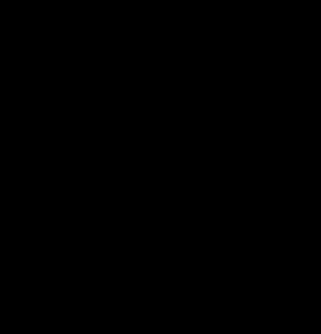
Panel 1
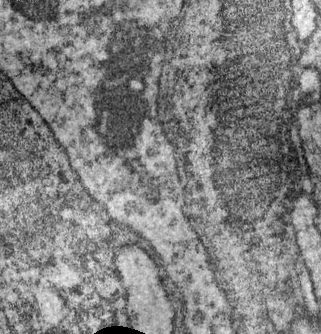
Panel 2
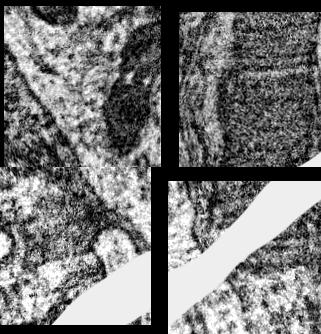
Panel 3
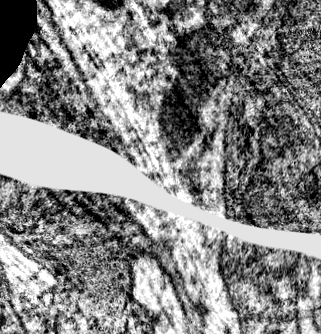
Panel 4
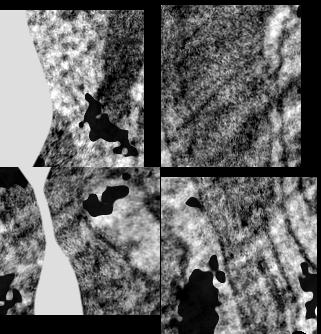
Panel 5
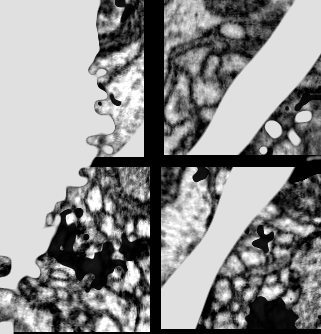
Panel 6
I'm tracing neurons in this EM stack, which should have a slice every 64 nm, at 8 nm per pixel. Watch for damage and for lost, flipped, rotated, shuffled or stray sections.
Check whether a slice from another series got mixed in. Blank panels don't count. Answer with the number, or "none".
6

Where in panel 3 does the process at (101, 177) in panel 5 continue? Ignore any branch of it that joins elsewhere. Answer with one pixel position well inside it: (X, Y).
(174, 333)

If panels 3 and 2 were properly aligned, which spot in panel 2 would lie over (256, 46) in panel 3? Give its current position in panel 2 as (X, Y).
(234, 30)

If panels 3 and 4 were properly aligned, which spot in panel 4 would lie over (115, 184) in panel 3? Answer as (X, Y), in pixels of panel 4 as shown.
(163, 231)

